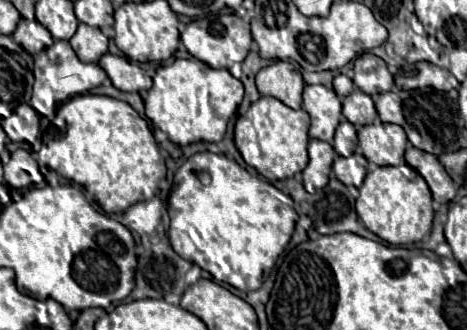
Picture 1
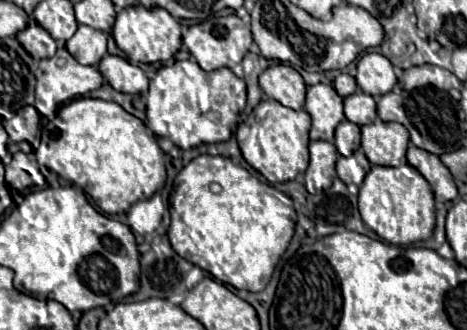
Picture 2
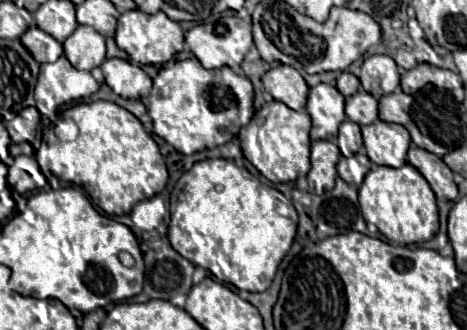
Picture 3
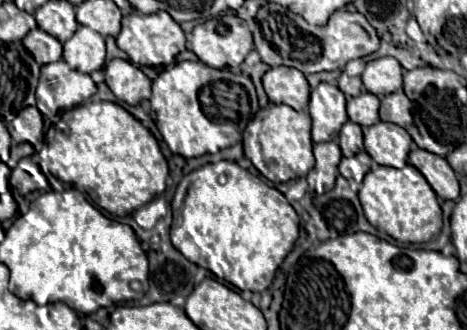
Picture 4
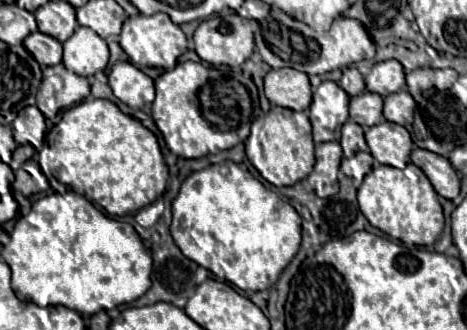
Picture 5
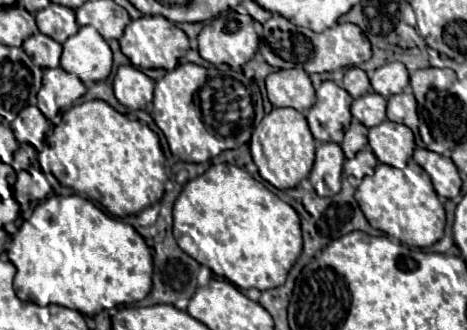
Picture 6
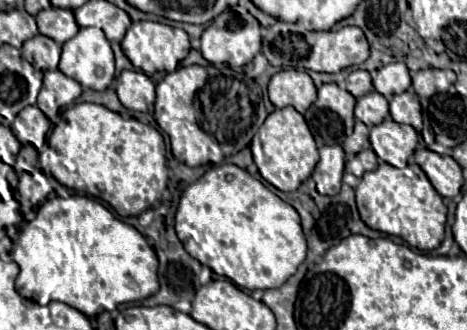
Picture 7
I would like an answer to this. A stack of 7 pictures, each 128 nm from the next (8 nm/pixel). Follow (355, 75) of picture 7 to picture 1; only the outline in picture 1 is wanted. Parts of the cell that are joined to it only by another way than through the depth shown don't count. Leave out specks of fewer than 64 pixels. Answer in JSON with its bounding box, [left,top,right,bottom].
[334,74,354,98]

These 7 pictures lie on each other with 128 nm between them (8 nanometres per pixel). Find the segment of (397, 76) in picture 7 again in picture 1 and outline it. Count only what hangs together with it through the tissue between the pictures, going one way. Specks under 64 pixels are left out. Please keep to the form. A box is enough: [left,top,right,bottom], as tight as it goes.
[354,52,394,96]

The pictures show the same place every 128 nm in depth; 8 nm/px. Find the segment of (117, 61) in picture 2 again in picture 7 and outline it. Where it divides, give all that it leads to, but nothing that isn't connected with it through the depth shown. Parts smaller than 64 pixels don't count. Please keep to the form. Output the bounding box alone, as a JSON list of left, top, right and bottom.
[114,70,154,112]

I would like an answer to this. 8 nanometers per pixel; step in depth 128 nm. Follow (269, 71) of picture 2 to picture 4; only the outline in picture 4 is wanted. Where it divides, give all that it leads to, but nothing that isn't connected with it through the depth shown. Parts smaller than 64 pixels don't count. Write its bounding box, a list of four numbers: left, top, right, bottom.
[262,66,310,110]

